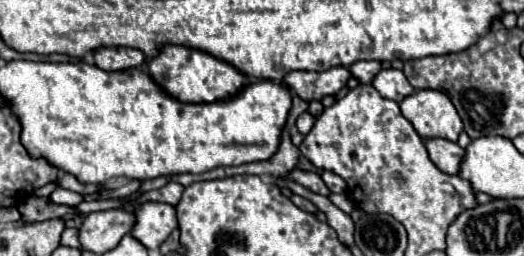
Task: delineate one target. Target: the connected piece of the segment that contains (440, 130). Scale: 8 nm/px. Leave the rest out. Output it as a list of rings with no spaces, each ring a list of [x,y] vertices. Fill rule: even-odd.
[[[415,91],[399,105],[421,137],[443,137],[449,141],[457,141],[459,133],[463,131],[461,117],[443,91]]]

